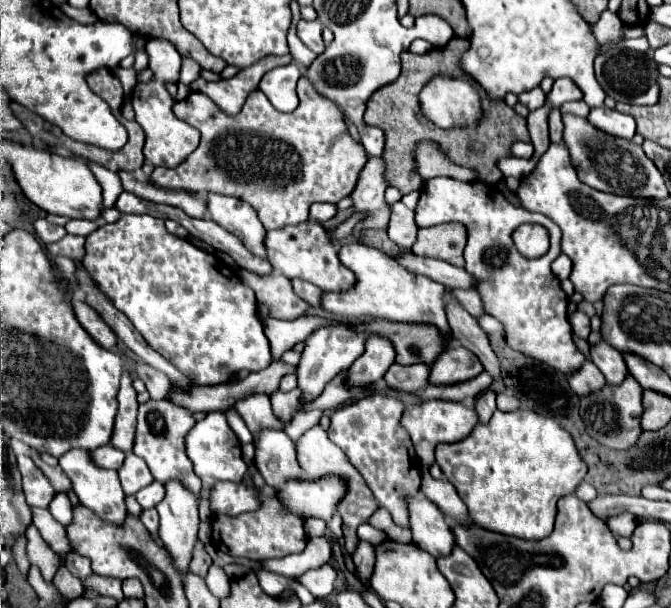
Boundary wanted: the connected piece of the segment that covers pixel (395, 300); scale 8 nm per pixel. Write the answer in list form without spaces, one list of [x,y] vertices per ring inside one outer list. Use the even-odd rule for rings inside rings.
[[[345,243],[339,251],[339,259],[343,261],[345,267],[349,267],[357,283],[339,293],[323,293],[321,295],[321,307],[325,311],[337,313],[337,315],[347,315],[347,317],[381,317],[381,319],[391,319],[391,321],[429,321],[437,327],[441,327],[443,333],[449,333],[445,309],[443,309],[443,295],[445,287],[437,281],[431,281],[425,275],[411,273],[405,269],[397,257],[387,255],[381,249],[375,249],[371,245],[363,243]]]

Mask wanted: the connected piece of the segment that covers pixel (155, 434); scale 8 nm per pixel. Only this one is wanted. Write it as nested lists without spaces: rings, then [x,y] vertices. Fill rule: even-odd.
[[[147,401],[139,405],[137,415],[137,435],[133,453],[149,465],[153,477],[159,483],[167,483],[171,479],[181,481],[191,493],[201,491],[201,481],[193,473],[193,465],[189,465],[189,457],[185,457],[185,435],[193,429],[195,417],[189,409],[181,405],[173,405],[171,401]]]

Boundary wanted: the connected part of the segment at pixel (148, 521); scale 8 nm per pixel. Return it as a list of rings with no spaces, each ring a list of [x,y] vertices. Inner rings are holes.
[[[143,509],[141,511],[141,521],[149,529],[151,535],[157,535],[157,525],[159,525],[159,515],[155,509]]]

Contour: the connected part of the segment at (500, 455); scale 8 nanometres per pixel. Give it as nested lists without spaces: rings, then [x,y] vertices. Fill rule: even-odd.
[[[517,409],[511,413],[495,411],[489,423],[477,423],[471,435],[463,441],[443,445],[443,449],[441,445],[437,445],[435,461],[445,473],[445,477],[455,485],[475,525],[525,539],[541,539],[553,531],[559,497],[575,493],[587,473],[587,465],[577,453],[575,441],[569,431],[561,429],[561,425],[553,421],[553,417],[539,415],[531,409]]]

